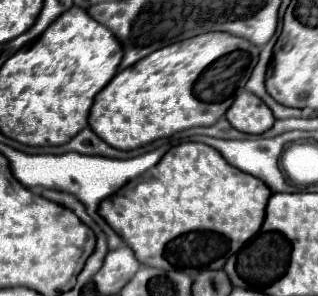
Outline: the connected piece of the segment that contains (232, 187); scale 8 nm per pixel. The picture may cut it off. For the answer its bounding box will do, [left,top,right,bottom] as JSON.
[98,141,272,277]

